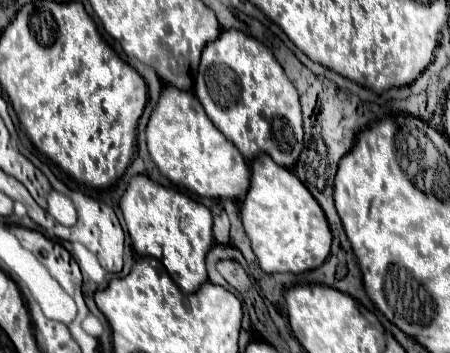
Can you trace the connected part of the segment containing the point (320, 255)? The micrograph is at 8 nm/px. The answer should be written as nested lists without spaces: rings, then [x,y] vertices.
[[[260,154],[250,164],[250,168],[250,190],[242,200],[240,216],[262,270],[268,274],[300,274],[318,268],[328,258],[332,244],[328,220],[318,202],[288,168],[276,166],[276,162],[272,162],[272,158],[268,158],[266,154]]]

